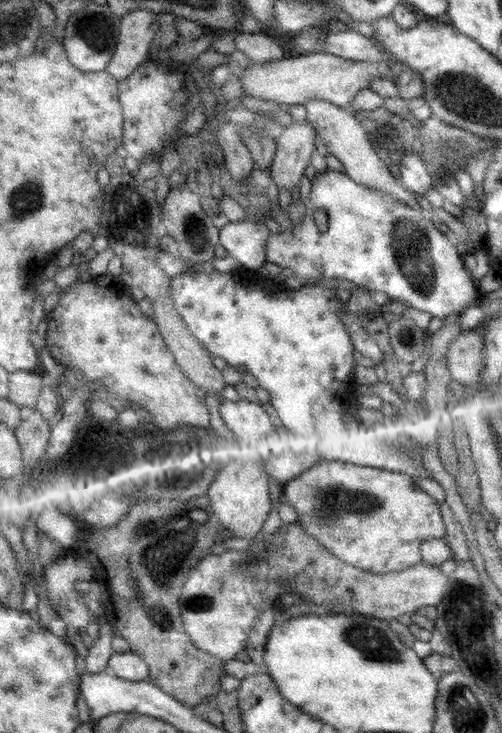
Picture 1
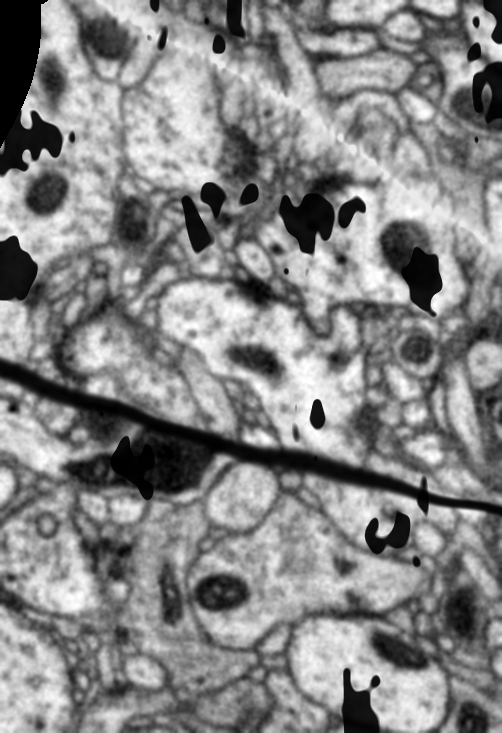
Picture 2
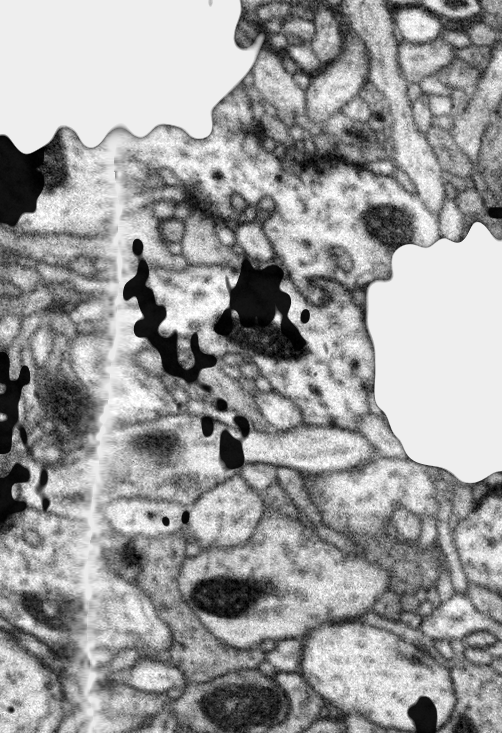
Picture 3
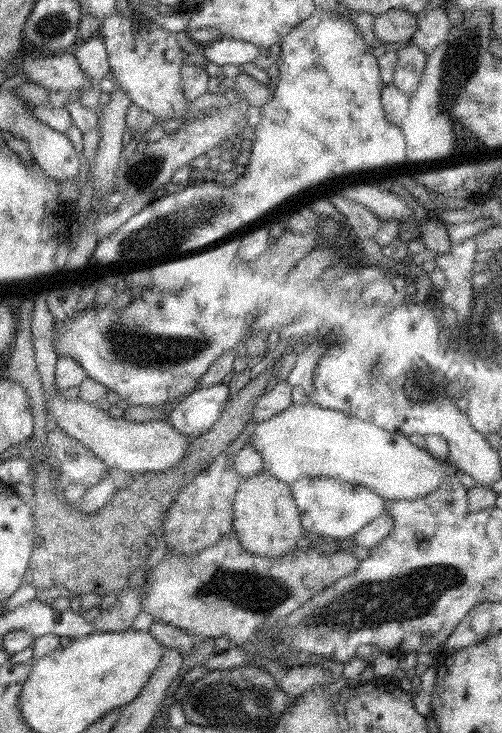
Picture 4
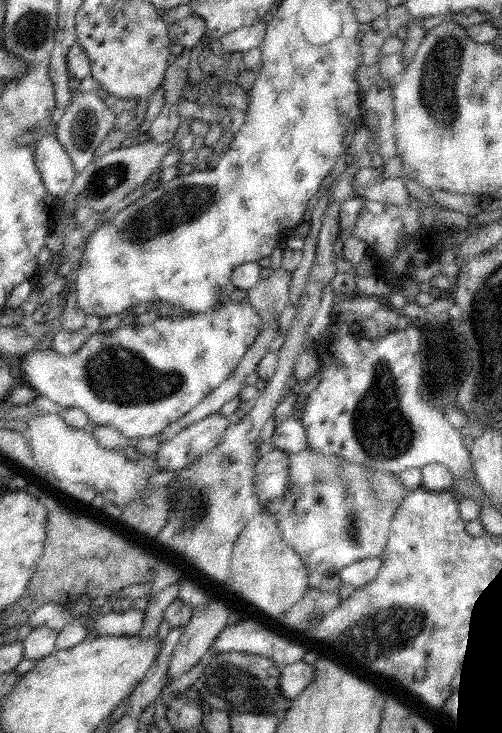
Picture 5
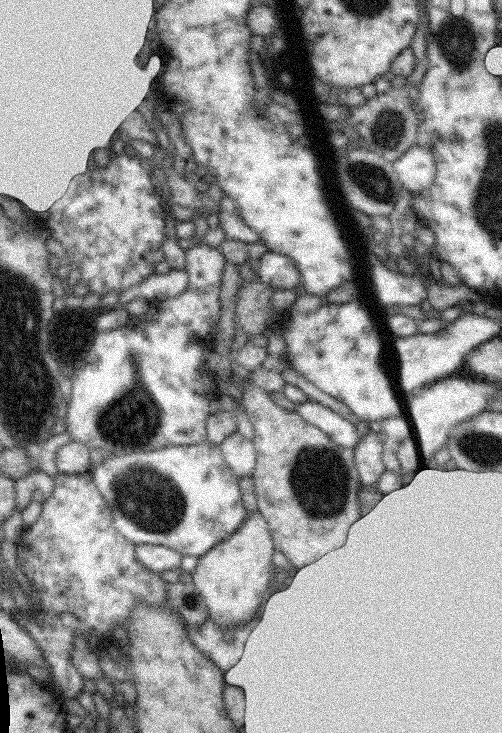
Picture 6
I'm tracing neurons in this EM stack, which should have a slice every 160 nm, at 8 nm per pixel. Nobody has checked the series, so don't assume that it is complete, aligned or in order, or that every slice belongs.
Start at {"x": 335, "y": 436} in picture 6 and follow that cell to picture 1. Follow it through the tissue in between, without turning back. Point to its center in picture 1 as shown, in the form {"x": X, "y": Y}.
{"x": 246, "y": 419}

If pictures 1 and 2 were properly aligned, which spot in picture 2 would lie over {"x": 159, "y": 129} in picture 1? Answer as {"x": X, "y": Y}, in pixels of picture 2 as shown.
{"x": 168, "y": 140}

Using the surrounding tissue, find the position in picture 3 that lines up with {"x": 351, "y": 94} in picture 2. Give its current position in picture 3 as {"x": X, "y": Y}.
{"x": 359, "y": 83}

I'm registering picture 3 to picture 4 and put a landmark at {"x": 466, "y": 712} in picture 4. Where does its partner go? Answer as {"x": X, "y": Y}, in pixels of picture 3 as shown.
{"x": 25, "y": 728}

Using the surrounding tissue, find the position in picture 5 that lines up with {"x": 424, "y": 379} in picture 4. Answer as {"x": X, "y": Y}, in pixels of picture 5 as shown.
{"x": 428, "y": 405}

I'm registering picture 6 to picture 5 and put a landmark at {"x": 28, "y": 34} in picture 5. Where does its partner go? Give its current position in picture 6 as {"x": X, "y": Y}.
{"x": 455, "y": 31}

